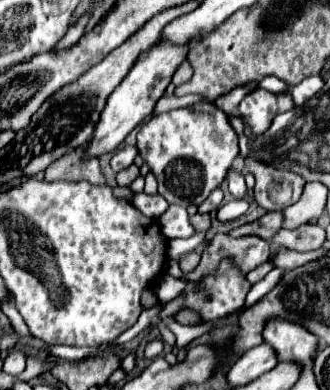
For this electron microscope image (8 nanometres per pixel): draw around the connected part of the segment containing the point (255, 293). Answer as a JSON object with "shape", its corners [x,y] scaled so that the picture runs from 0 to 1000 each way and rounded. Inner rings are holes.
{"shape":[[[830,685],[794,721],[782,721],[776,731],[764,731],[758,736],[758,746],[752,746],[752,756],[745,756],[742,782],[736,792],[755,790],[764,782],[782,777],[848,715],[855,715],[855,700],[861,700],[861,690],[842,690],[842,685]]]}

